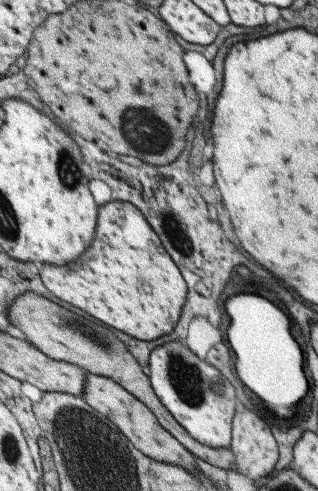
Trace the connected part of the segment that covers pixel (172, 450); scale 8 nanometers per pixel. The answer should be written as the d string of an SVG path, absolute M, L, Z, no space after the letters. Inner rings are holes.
M88 372L83 398L93 409L112 419L119 430L133 442L133 445L151 459L181 465L189 469L189 473L199 474L195 454L161 425L150 407L147 407L135 394L127 391L115 379Z

